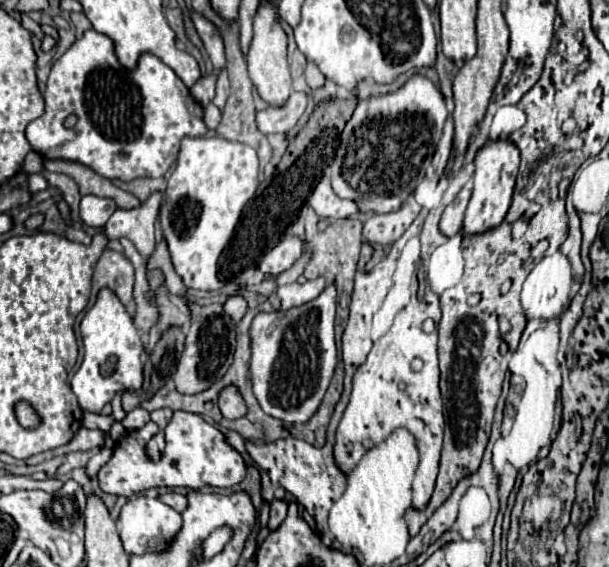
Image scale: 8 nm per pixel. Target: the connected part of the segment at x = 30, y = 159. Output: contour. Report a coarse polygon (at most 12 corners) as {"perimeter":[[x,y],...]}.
{"perimeter":[[28,152],[22,172],[38,174],[44,170],[42,156]]}

